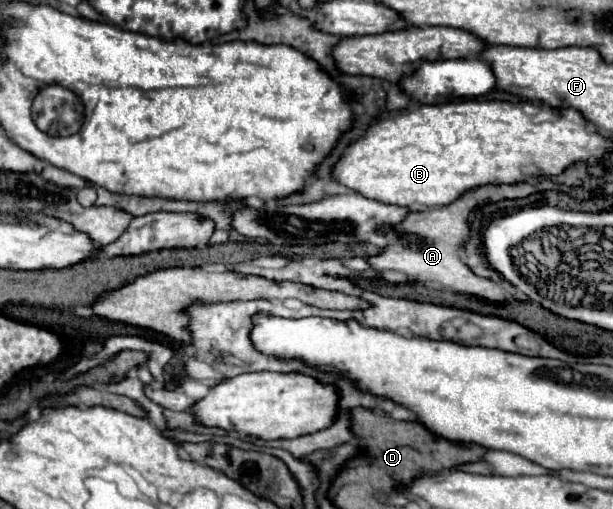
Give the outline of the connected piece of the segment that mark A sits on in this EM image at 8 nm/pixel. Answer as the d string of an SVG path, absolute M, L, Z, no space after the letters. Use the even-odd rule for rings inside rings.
M540 179L540 181L532 181L532 183L514 183L514 185L482 185L482 187L474 187L466 193L462 193L456 201L452 201L450 205L444 207L436 207L436 209L426 209L426 211L410 211L404 221L400 221L398 225L388 225L384 227L384 237L386 237L386 247L382 253L368 257L368 265L372 269L392 269L392 271L400 271L404 275L410 275L418 281L432 281L438 283L446 289L452 291L460 291L466 295L474 295L480 299L488 299L488 301L506 301L504 291L500 285L496 285L490 279L482 279L478 275L474 275L468 265L458 257L458 247L464 239L468 239L468 231L470 225L466 221L468 213L472 211L472 207L476 207L478 203L486 203L486 201L502 201L502 199L516 199L516 197L528 197L534 191L546 191L546 189L560 189L566 193L576 193L572 187L566 189L564 185L560 187L558 183L550 181L550 179Z

